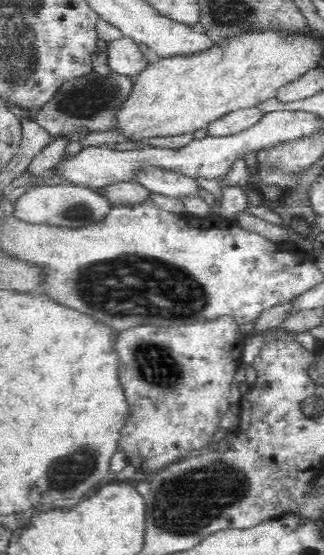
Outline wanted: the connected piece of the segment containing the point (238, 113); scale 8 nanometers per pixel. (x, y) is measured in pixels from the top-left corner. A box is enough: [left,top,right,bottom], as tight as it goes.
[206,108,261,137]

